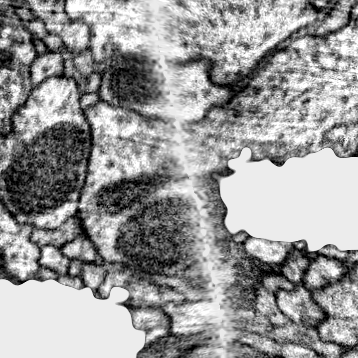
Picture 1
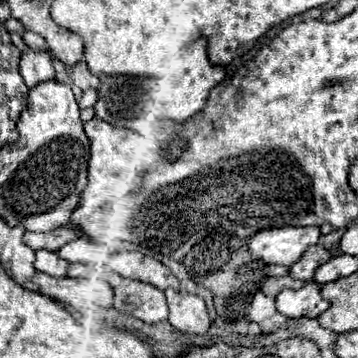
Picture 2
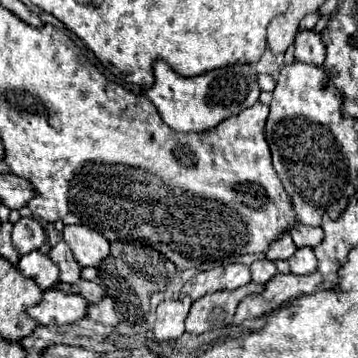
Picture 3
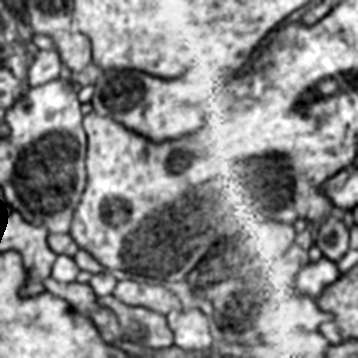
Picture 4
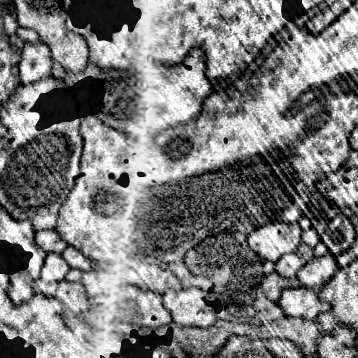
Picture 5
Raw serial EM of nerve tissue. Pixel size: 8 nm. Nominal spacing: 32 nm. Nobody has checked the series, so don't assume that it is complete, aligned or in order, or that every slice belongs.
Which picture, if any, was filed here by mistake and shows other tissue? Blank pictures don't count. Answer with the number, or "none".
none

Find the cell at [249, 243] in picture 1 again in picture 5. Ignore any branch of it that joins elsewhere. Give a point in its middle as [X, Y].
[271, 242]

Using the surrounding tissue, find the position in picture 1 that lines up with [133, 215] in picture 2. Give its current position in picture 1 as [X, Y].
[118, 230]

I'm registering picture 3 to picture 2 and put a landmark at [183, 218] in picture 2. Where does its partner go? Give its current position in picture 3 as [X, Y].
[181, 228]

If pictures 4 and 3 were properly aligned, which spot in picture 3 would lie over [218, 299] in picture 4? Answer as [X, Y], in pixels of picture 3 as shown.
[146, 292]

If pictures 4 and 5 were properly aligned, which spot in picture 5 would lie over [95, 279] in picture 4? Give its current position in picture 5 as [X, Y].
[86, 275]

